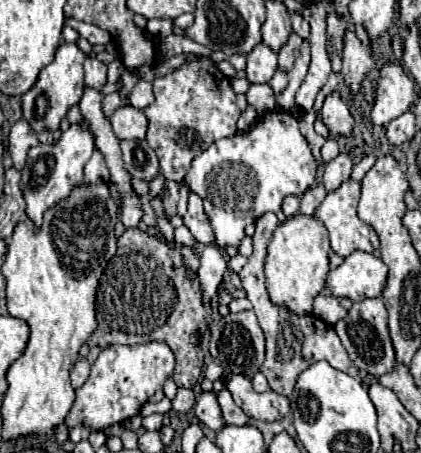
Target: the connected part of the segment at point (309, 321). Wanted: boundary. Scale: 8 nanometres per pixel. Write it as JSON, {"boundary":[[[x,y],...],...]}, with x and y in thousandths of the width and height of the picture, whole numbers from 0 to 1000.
{"boundary":[[[629,468],[625,477],[610,481],[610,503],[601,517],[601,561],[587,570],[587,583],[572,592],[568,614],[572,627],[587,645],[587,658],[596,662],[606,693],[615,702],[615,715],[625,724],[629,751],[634,751],[634,786],[629,799],[620,808],[625,830],[634,834],[644,861],[653,861],[658,870],[672,874],[691,874],[696,852],[705,843],[705,830],[734,812],[739,804],[758,799],[758,795],[777,795],[791,812],[824,821],[829,830],[853,830],[853,812],[829,795],[815,759],[805,755],[805,742],[796,737],[791,720],[772,715],[762,702],[743,698],[743,693],[724,693],[724,698],[705,698],[701,689],[686,689],[686,680],[667,680],[658,671],[644,667],[639,645],[629,636],[629,565],[634,565],[634,534],[653,508],[653,499],[663,494],[658,477],[648,468]]]}

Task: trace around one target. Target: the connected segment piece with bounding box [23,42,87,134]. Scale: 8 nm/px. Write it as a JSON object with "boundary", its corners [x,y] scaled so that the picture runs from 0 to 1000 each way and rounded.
{"boundary":[[[150,93],[140,102],[135,119],[131,119],[131,132],[97,155],[97,163],[93,163],[88,181],[78,185],[78,194],[55,208],[55,260],[74,274],[74,283],[88,296],[107,283],[135,287],[140,269],[154,260],[159,243],[192,221],[192,208],[197,208],[197,137],[202,137],[202,128],[207,124],[192,115],[192,106],[183,97]]]}

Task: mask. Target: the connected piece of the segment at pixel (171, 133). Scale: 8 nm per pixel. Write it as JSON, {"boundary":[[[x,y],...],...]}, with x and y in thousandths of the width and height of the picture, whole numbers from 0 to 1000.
{"boundary":[[[487,124],[449,132],[439,146],[397,163],[392,172],[368,172],[363,203],[368,225],[340,243],[354,260],[349,313],[373,336],[392,393],[430,402],[454,366],[454,353],[473,344],[515,296],[525,309],[563,291],[558,274],[572,256],[572,243],[544,172],[525,163],[520,150]]]}

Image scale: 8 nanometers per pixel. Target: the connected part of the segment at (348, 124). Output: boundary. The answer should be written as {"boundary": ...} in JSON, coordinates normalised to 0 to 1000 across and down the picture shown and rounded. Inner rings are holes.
{"boundary":[[[786,203],[762,238],[762,265],[781,287],[786,305],[805,305],[805,300],[834,300],[843,265],[824,238],[824,230],[805,216],[805,208]]]}

